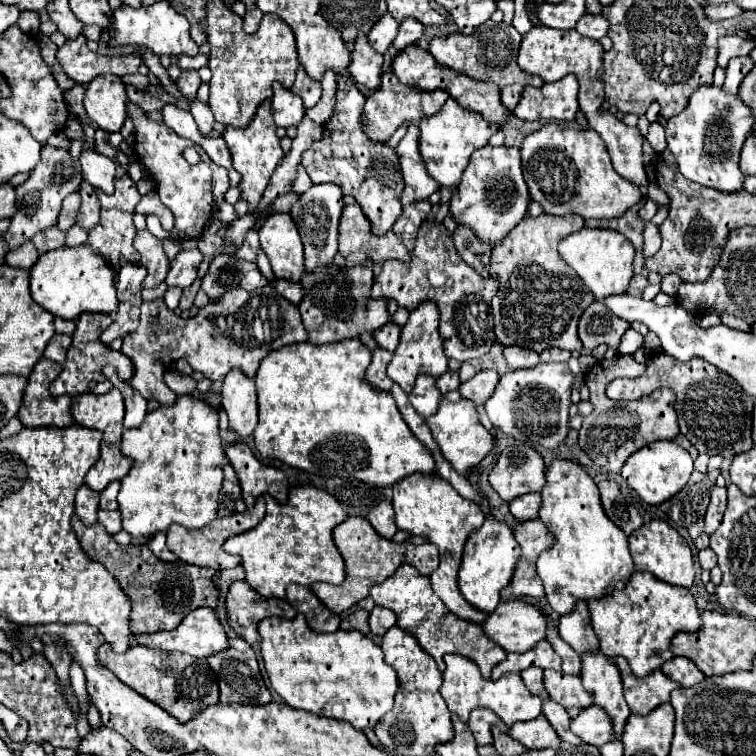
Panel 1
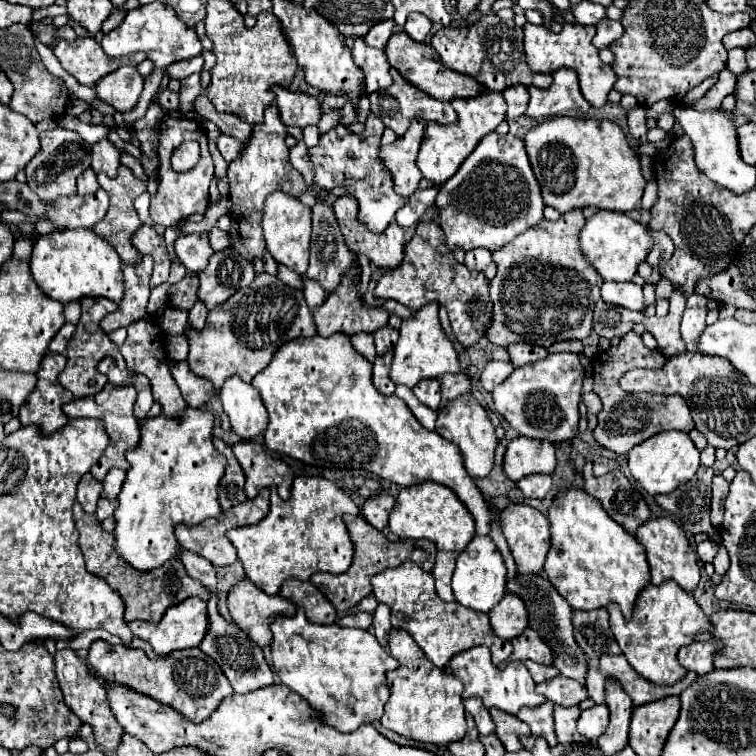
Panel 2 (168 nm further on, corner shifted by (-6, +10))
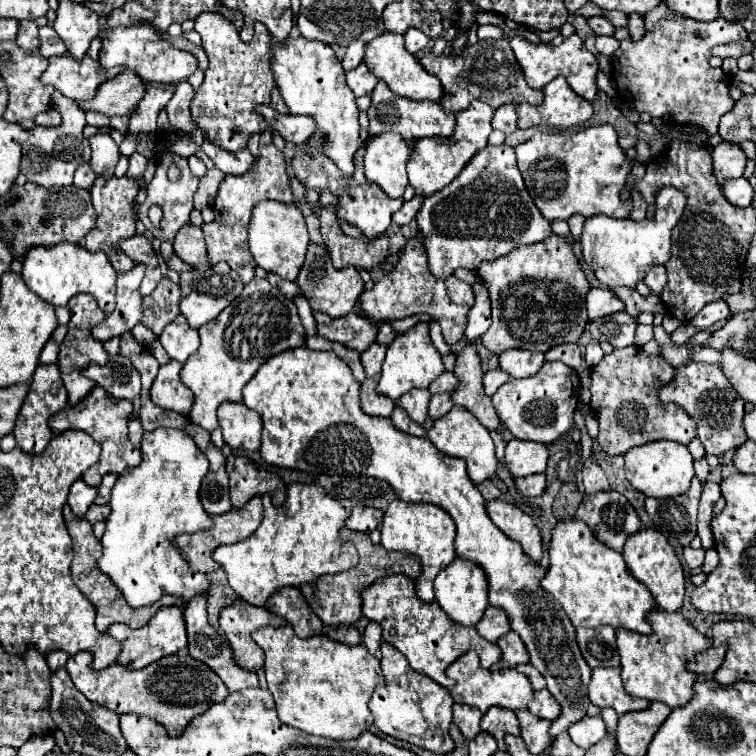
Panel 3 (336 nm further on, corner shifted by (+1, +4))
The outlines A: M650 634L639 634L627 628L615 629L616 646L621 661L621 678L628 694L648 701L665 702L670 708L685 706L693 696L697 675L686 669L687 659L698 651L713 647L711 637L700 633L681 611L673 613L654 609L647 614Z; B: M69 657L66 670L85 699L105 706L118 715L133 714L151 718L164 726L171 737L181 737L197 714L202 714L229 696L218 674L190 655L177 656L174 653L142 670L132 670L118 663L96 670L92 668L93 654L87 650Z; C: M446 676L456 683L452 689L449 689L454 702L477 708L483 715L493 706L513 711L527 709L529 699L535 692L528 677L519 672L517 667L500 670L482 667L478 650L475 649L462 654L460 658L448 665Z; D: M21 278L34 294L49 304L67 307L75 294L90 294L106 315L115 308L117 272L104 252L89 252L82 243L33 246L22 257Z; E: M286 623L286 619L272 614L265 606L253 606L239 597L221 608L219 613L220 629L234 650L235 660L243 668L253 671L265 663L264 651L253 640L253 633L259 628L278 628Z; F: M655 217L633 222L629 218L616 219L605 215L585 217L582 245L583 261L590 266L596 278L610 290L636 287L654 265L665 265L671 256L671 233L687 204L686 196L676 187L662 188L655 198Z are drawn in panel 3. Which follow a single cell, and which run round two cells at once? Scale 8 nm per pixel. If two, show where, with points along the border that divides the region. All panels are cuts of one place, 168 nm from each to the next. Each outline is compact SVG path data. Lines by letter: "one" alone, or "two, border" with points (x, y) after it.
A: one
B: one
C: one
D: one
E: one
F: one

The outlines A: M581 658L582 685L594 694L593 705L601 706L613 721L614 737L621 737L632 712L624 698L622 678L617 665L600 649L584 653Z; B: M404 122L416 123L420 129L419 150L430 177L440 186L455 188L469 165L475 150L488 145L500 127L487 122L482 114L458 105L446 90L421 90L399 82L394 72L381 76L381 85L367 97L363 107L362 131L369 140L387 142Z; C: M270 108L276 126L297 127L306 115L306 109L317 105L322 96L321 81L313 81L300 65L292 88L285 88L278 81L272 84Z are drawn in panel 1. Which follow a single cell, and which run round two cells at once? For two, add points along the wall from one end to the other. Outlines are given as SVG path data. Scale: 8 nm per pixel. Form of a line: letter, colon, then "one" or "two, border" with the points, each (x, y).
A: one
B: two, border (449, 97), (436, 112), (430, 116), (423, 117), (416, 123)
C: two, border (289, 89), (302, 100), (302, 104), (306, 108)

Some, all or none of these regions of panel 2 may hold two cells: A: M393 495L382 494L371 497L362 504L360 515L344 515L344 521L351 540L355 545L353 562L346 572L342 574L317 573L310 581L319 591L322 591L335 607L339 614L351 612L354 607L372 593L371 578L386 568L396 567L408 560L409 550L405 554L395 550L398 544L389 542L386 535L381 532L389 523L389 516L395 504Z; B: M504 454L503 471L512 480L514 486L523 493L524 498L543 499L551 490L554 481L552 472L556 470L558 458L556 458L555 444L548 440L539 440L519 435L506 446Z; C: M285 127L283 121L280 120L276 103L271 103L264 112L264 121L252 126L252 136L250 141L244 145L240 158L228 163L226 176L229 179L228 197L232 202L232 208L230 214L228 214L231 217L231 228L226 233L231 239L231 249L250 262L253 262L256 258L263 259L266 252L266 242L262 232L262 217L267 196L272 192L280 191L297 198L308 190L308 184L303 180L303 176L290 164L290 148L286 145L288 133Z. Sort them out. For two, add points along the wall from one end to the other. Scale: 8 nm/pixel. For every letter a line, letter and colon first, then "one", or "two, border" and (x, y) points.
A: two, border (359, 515), (362, 515), (380, 531)
B: two, border (551, 474), (535, 473), (525, 475), (514, 484)
C: one

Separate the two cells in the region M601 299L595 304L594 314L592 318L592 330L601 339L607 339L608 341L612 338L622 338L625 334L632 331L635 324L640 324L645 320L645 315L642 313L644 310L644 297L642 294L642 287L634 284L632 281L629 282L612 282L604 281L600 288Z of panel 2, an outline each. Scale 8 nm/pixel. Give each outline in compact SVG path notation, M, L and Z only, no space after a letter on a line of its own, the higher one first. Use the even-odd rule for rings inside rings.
M604 281L600 288L601 299L608 304L621 306L628 310L643 311L644 297L642 287L629 282Z
M599 299L595 304L592 330L601 339L610 341L612 338L622 338L643 320L645 315L642 311L628 310Z

